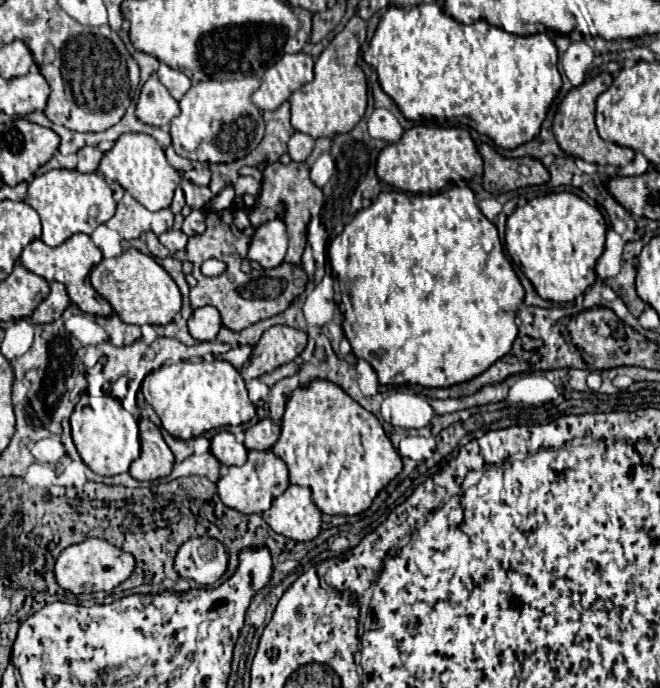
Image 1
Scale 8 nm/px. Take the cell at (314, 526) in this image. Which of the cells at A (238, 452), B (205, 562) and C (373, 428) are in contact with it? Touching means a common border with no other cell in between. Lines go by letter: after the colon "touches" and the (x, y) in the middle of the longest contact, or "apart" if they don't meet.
A: apart
B: apart
C: touches (311, 495)

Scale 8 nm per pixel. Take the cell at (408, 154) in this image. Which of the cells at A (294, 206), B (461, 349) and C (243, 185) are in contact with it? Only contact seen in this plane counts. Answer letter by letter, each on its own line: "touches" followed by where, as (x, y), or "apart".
A: apart
B: touches (426, 193)
C: apart

